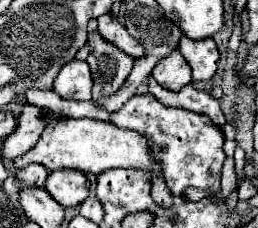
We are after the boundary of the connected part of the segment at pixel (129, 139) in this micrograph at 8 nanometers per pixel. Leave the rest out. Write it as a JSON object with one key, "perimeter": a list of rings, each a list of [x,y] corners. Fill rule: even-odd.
{"perimeter":[[[65,119],[61,123],[49,123],[45,131],[41,133],[41,139],[37,145],[25,153],[23,157],[17,159],[17,167],[27,167],[29,163],[41,163],[49,171],[69,167],[69,169],[79,169],[85,173],[101,173],[107,169],[137,169],[145,171],[149,175],[151,183],[151,195],[153,201],[161,207],[173,207],[173,193],[169,191],[161,163],[153,161],[153,151],[149,147],[149,141],[141,137],[137,131],[121,129],[109,121],[97,121],[97,119]]]}

